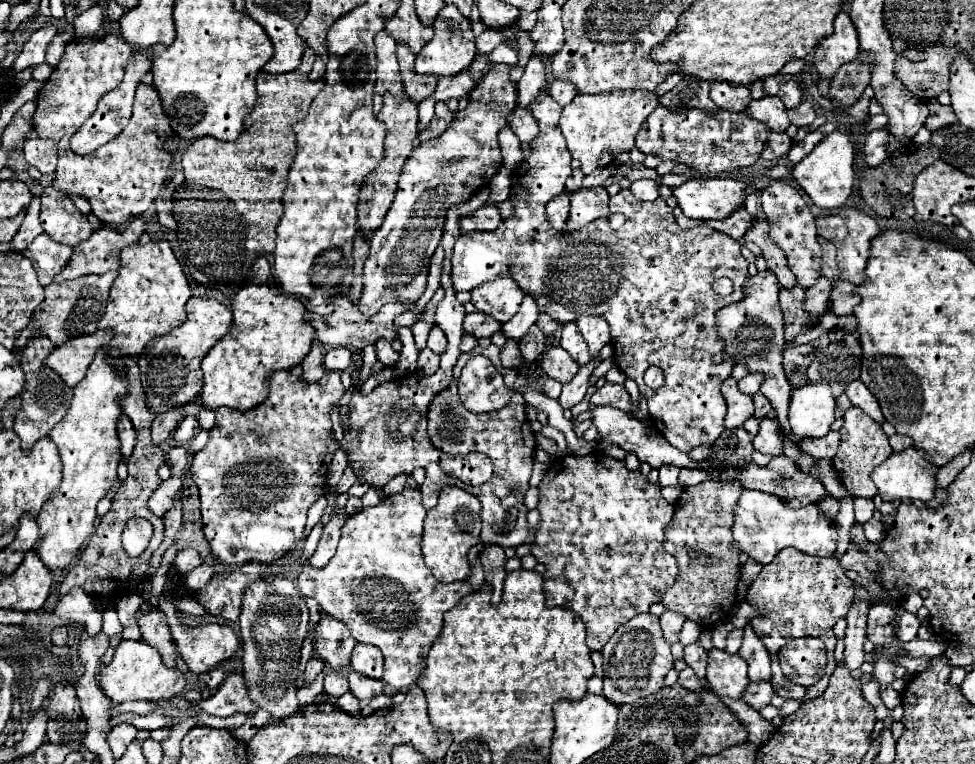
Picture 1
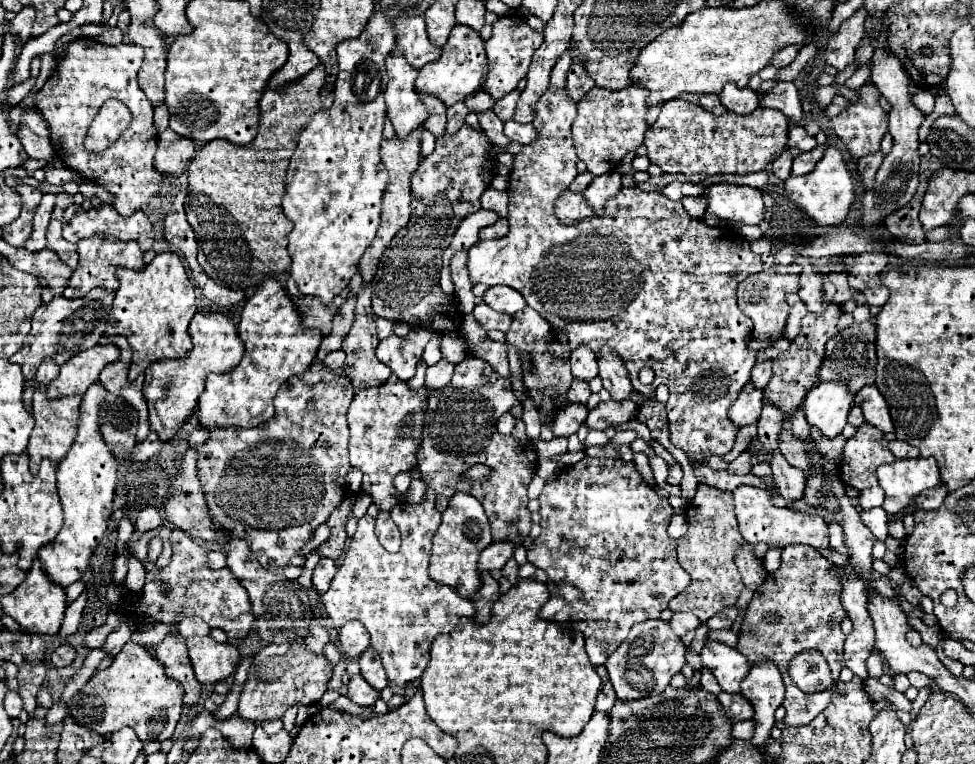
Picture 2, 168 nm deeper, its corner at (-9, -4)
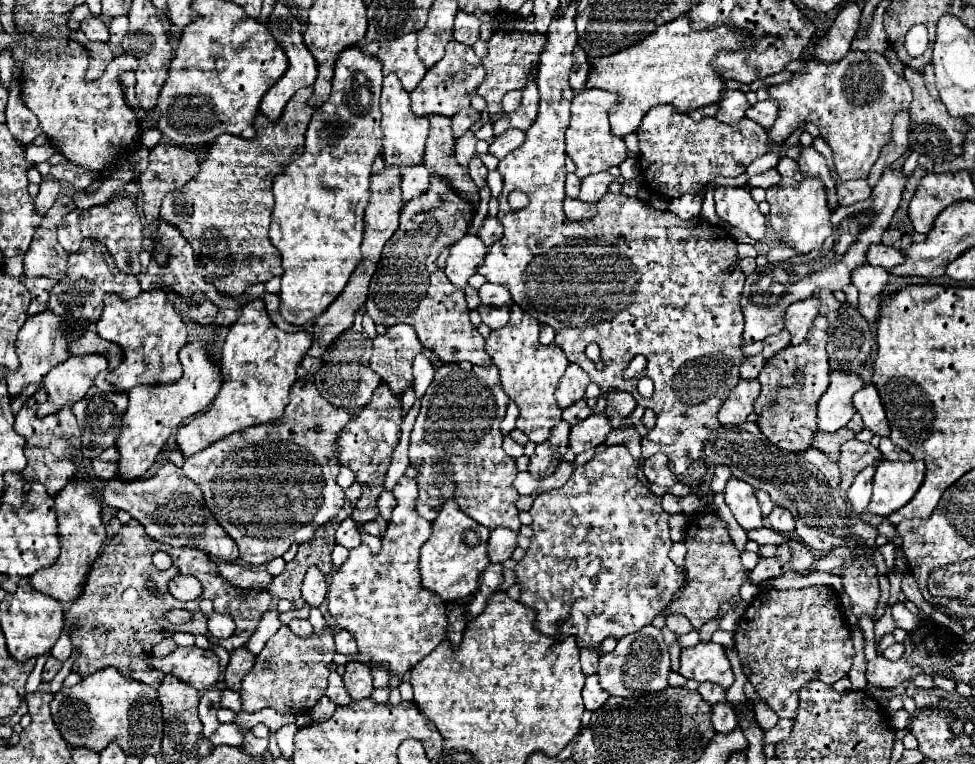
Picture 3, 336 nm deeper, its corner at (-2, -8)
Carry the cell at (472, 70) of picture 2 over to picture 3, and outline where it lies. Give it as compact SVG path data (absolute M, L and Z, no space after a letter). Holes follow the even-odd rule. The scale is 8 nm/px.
M453 40L447 46L443 60L435 64L435 68L427 70L425 78L411 92L411 112L415 112L415 116L439 114L439 116L451 118L461 108L467 108L471 104L471 98L477 94L477 88L483 80L485 80L485 68L481 66L479 56L473 52L471 46L465 46Z

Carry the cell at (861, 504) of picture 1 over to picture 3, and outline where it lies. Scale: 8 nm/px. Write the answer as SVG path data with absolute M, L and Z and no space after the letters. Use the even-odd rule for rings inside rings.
M871 464L867 466L863 472L859 472L853 480L853 486L849 488L849 502L851 502L851 508L855 512L865 512L867 510L867 504L871 500L871 482L873 482L873 474L875 474L875 468L877 464Z

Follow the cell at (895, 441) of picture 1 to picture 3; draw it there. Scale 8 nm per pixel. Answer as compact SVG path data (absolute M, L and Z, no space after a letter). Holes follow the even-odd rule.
M881 438L879 452L883 454L885 460L911 460L911 454L901 450L897 444L893 444L889 438Z

